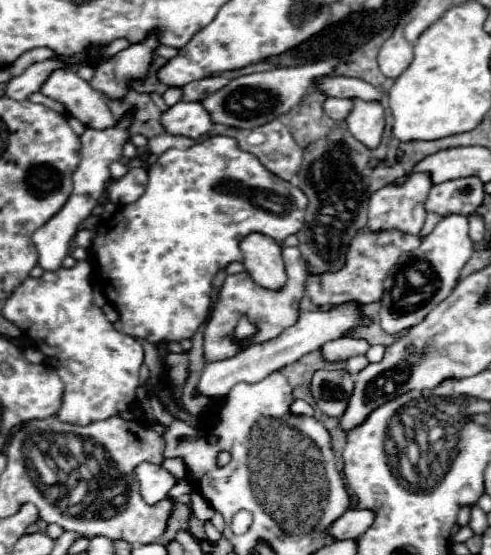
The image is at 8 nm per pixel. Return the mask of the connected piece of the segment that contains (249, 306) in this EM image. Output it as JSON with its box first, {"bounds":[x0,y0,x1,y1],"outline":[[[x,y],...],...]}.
{"bounds":[204,246,306,360],"outline":[[[282,246],[282,258],[284,258],[286,272],[288,272],[288,282],[282,288],[282,292],[268,292],[268,290],[256,286],[246,272],[226,278],[226,282],[220,290],[220,300],[216,302],[216,306],[212,310],[212,316],[210,316],[210,320],[206,324],[206,332],[204,332],[204,358],[206,360],[224,360],[224,358],[236,354],[236,348],[232,348],[232,328],[236,326],[236,320],[240,320],[240,316],[244,316],[244,312],[248,312],[248,316],[252,316],[252,320],[256,320],[256,324],[260,324],[260,336],[256,336],[256,342],[276,338],[288,326],[296,324],[296,320],[300,316],[298,302],[304,296],[306,262],[298,248],[288,248],[288,246]]]}

